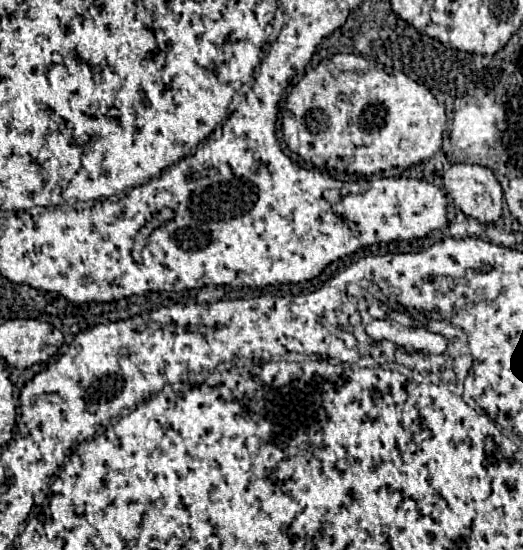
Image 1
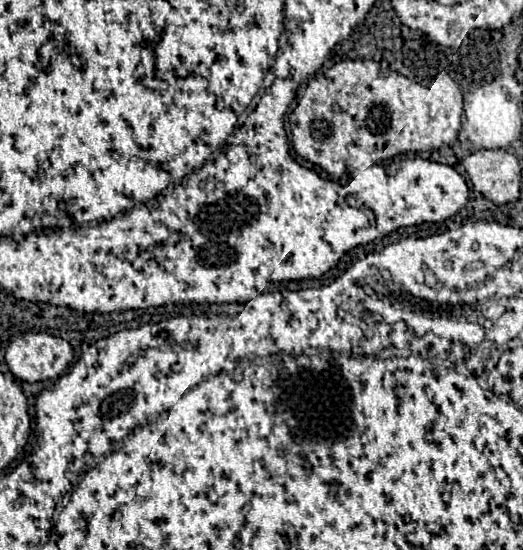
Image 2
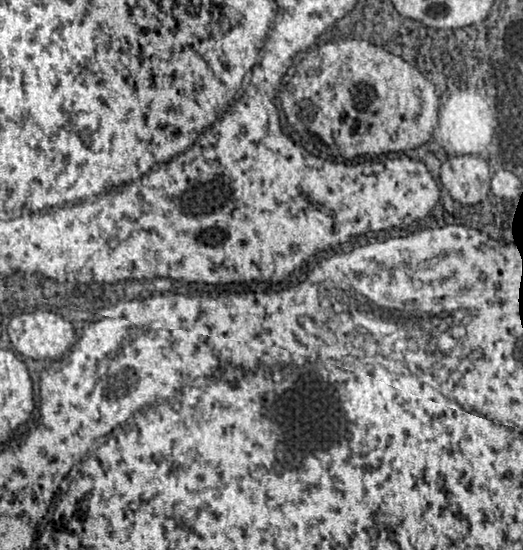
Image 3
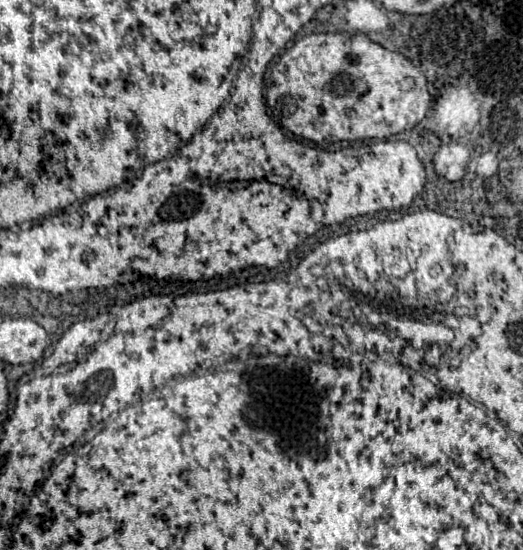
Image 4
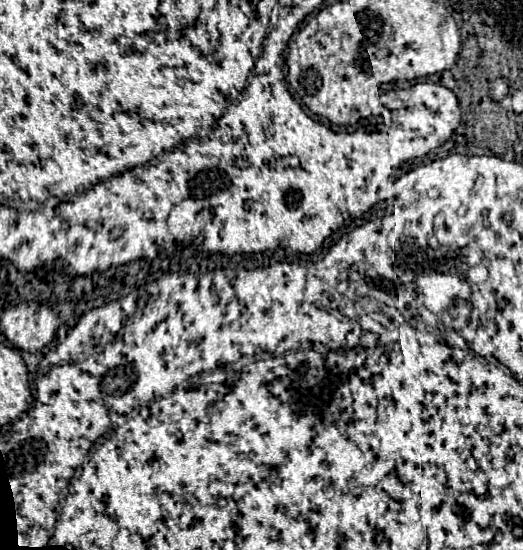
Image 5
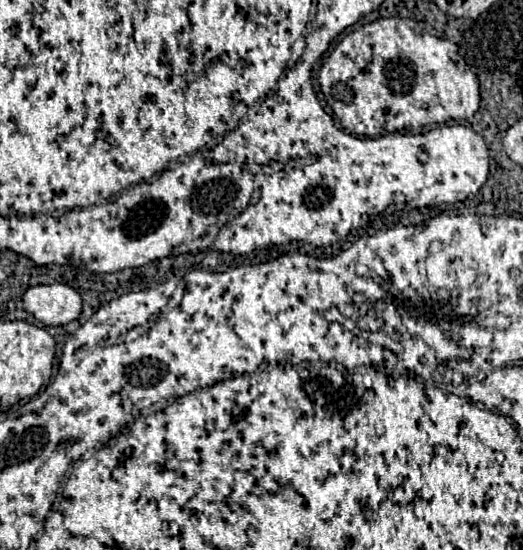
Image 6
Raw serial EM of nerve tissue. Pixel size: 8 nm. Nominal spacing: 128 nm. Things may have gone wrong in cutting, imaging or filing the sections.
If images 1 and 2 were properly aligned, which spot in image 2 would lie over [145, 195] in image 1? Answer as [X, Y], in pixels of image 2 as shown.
[151, 212]

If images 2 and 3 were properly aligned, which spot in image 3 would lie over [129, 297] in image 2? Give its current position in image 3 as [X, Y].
[110, 277]

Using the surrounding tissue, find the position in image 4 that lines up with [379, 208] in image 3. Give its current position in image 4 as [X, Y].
[365, 195]

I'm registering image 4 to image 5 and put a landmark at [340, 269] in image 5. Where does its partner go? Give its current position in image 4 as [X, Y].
[315, 274]

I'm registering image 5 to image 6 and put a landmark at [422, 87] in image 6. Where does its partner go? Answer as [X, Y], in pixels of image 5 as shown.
[393, 32]

